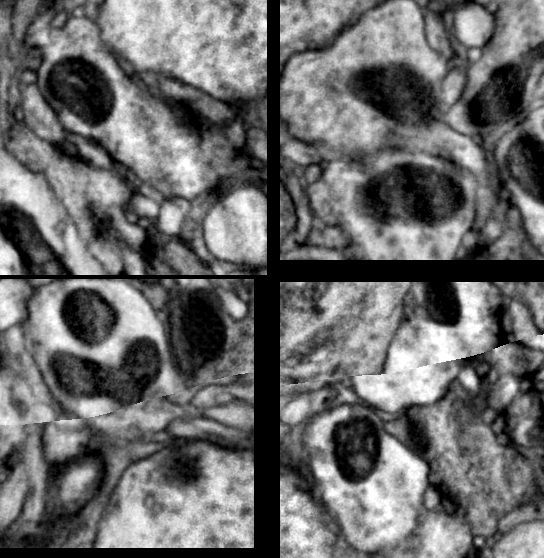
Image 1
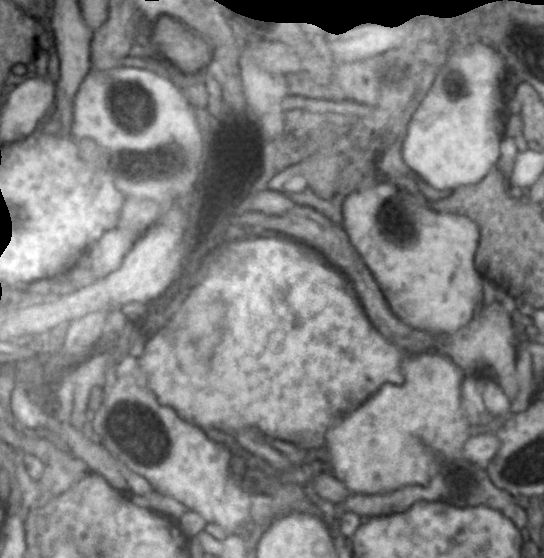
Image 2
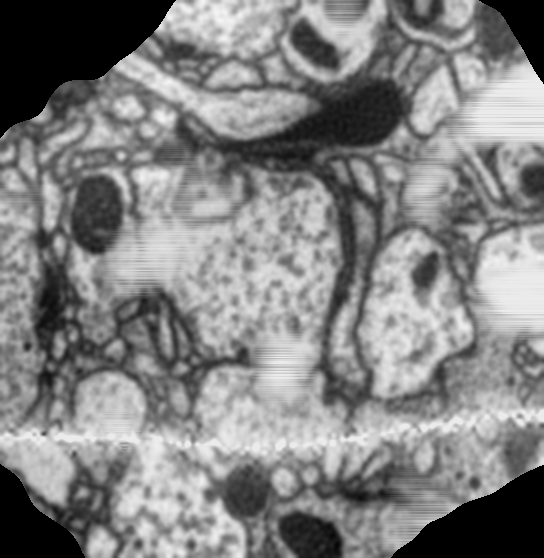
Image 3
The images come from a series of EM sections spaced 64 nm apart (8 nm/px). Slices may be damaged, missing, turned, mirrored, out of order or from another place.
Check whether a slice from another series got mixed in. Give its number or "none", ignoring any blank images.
none

